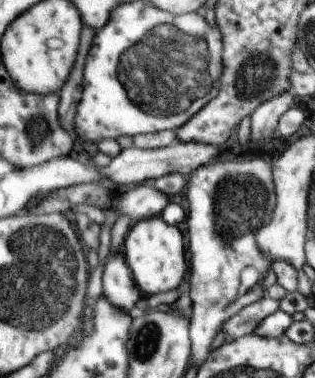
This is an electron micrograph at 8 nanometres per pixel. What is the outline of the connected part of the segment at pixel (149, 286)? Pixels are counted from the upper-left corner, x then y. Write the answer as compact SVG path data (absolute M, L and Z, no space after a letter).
M160 215L135 222L125 237L121 253L130 267L134 282L146 298L179 287L187 271L183 235L177 227L167 225Z

